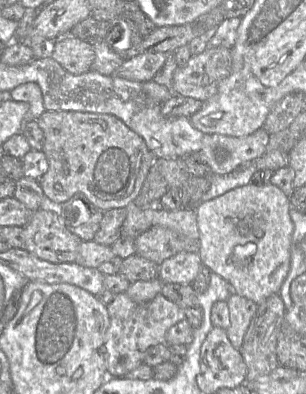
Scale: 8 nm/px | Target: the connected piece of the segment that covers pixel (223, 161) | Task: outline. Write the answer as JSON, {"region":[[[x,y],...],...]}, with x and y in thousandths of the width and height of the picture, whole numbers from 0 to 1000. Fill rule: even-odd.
{"region":[[[859,322],[794,348],[667,340],[654,386],[699,442],[735,444],[853,398],[879,353]]]}

